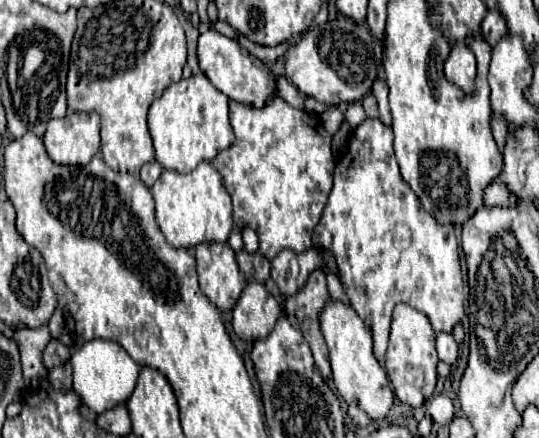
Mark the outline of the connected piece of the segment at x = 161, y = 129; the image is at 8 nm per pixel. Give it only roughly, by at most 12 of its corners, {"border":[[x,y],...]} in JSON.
{"border":[[203,72],[147,116],[159,164],[191,172],[229,148],[229,98]]}

